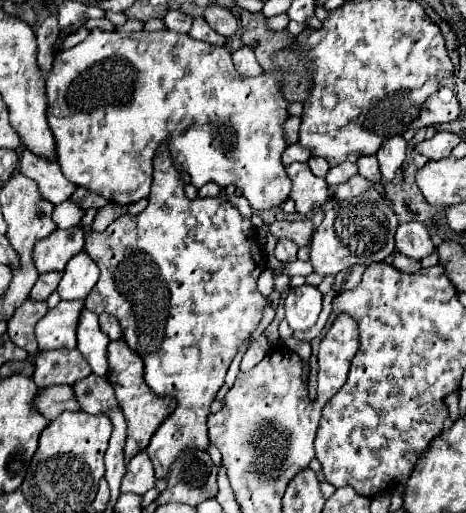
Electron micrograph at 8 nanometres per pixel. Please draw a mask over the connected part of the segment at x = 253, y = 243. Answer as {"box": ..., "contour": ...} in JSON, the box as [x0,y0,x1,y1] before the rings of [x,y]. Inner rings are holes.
{"box":[84,144,268,478],"contour":[[[160,144],[154,156],[154,182],[146,210],[136,216],[120,216],[104,232],[90,230],[84,246],[100,268],[100,280],[84,300],[86,308],[94,314],[106,312],[118,318],[128,348],[144,362],[144,380],[150,390],[156,396],[172,396],[178,402],[176,410],[162,422],[146,448],[156,478],[166,478],[170,464],[186,446],[208,448],[206,418],[210,404],[224,384],[232,358],[258,328],[268,304],[256,288],[258,276],[266,270],[266,258],[250,218],[242,218],[238,208],[222,196],[188,200],[184,196],[187,183],[190,183],[188,175],[178,172],[172,164],[170,146]]]}

